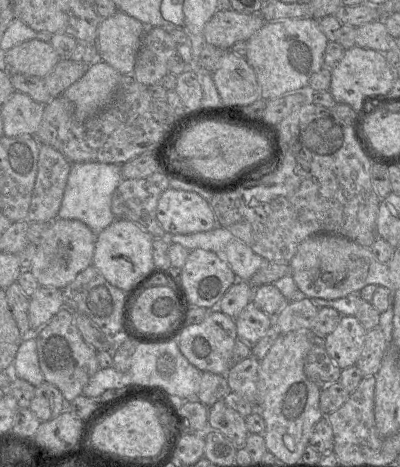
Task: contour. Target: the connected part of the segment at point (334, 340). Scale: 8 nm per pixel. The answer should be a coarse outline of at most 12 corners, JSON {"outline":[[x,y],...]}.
{"outline":[[342,316],[322,340],[343,370],[358,361],[366,332],[355,316]]}

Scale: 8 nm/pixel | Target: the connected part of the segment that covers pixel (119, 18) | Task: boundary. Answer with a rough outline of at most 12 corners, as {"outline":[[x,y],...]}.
{"outline":[[119,10],[102,19],[98,59],[131,75],[146,29]]}

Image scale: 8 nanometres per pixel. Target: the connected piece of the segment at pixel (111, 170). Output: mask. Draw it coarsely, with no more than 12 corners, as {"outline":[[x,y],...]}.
{"outline":[[72,164],[58,218],[95,235],[116,220],[122,164]]}

